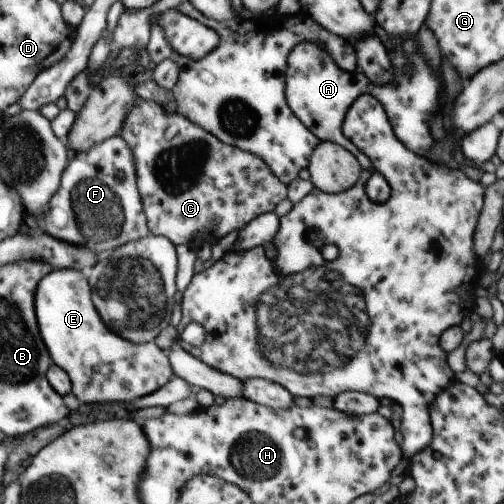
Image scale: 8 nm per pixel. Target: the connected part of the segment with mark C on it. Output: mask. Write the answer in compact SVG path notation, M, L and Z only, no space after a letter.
M137 96L119 135L134 156L138 192L150 232L166 236L176 246L186 245L196 252L204 244L214 245L261 214L272 213L287 198L287 185L259 155L224 143L178 113L168 114L154 100Z

